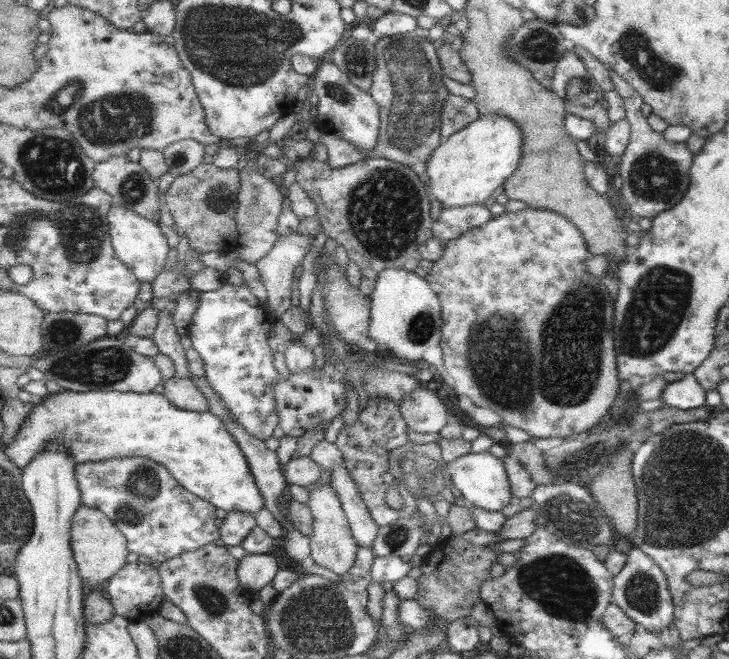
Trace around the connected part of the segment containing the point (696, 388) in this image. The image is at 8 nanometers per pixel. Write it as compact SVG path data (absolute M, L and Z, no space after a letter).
M693 373L685 374L677 381L668 382L663 387L663 394L659 400L664 406L671 406L678 410L704 407L704 390L695 380Z

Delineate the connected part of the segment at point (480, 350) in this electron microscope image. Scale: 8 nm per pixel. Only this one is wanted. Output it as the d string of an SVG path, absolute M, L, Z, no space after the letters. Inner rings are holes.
M525 207L518 211L504 212L489 219L481 226L467 229L457 238L445 241L440 257L434 262L435 266L427 270L426 279L433 291L439 295L442 303L443 363L439 369L444 378L452 380L452 388L457 397L467 397L475 407L487 408L501 418L502 425L514 426L528 432L531 438L561 437L564 440L575 434L589 430L600 423L601 418L611 406L618 394L619 380L615 366L615 350L613 350L613 302L607 290L593 276L585 272L583 261L590 258L581 233L566 221L560 214L541 207ZM517 354L525 356L527 362L517 362Z

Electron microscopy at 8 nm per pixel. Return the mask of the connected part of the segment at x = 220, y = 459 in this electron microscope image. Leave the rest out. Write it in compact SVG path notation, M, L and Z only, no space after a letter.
M65 390L61 393L51 393L47 398L43 398L38 402L37 407L33 413L29 413L29 419L26 419L23 428L13 444L6 447L6 451L10 459L18 466L21 467L23 472L24 468L35 458L51 441L59 441L69 451L76 460L76 464L86 462L97 462L107 458L123 458L133 457L137 455L147 456L153 458L155 462L164 464L171 474L193 494L212 502L217 508L229 512L248 512L249 514L257 514L263 506L266 506L264 494L260 491L260 486L252 473L247 456L240 447L240 443L236 441L234 436L226 429L225 423L211 412L193 412L189 410L181 410L174 406L163 394L159 393L136 393L136 392L121 392L121 391L85 391L77 392L73 390Z

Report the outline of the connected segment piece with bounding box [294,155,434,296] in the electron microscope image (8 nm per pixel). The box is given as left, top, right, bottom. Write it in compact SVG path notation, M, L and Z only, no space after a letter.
M312 156L294 166L296 181L317 205L322 228L328 238L346 249L348 258L355 262L362 273L360 290L363 295L372 296L376 290L380 273L389 268L413 271L423 260L419 246L430 243L432 231L432 199L429 185L412 167L395 162L386 156L372 156L355 164L334 167L328 160L315 160Z

